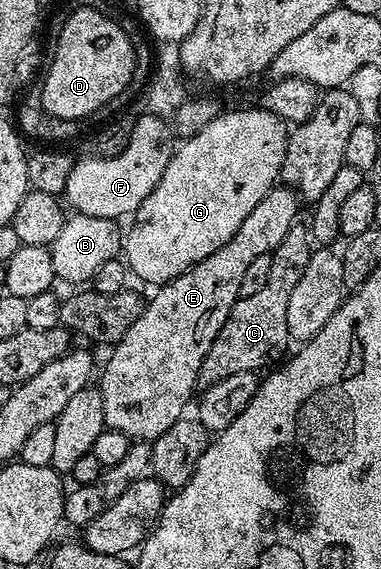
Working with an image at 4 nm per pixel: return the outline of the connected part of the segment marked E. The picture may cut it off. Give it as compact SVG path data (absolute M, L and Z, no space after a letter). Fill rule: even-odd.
M277 184L266 196L262 196L262 204L242 220L242 228L234 232L234 236L218 252L206 256L198 264L194 264L182 276L163 283L156 295L147 299L144 311L138 320L131 325L130 330L122 336L120 342L111 347L112 355L104 366L104 371L98 374L98 389L102 396L105 412L105 427L114 432L122 432L133 440L153 440L162 436L172 424L185 417L188 401L197 393L198 372L202 368L202 360L206 360L206 352L210 352L210 344L218 336L222 324L230 316L234 304L240 298L242 276L246 268L258 256L271 254L282 244L286 232L297 225L296 213L302 207L297 191L290 186Z

